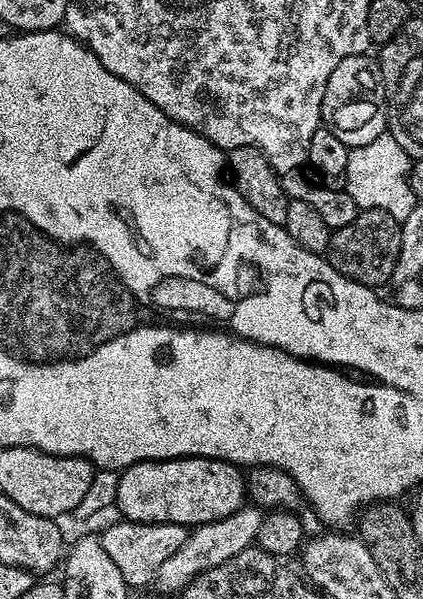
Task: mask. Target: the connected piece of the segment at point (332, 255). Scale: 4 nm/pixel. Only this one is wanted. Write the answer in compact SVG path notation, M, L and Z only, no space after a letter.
M380 209L359 210L355 221L335 228L330 236L326 258L342 276L375 289L391 282L403 244L402 223Z

